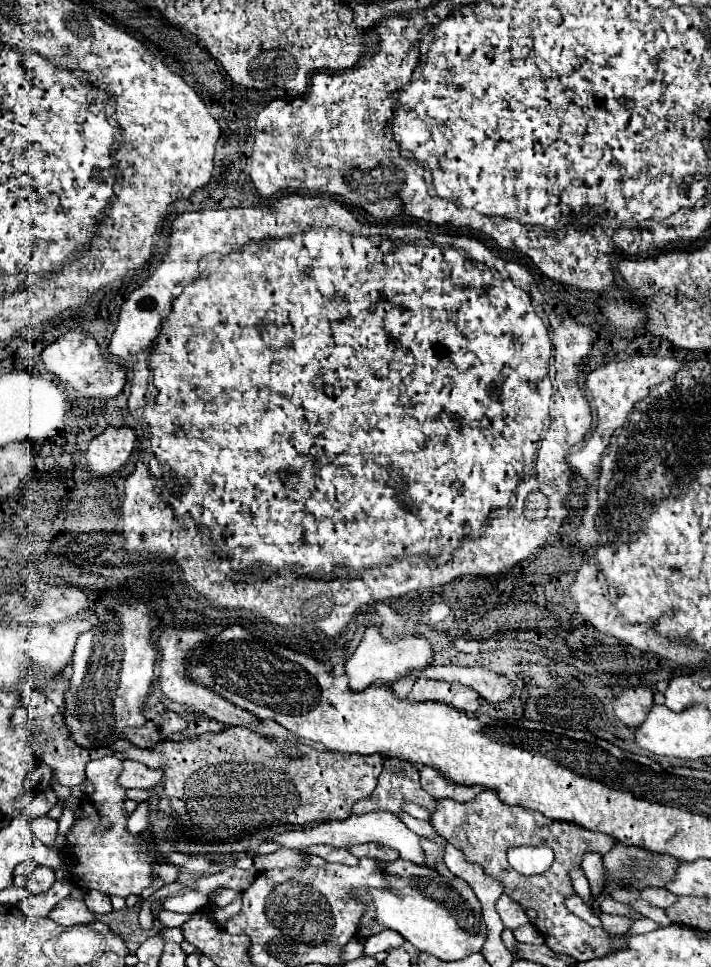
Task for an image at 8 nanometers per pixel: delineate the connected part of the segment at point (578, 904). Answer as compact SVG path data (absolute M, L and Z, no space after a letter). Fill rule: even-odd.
M579 895L569 897L569 899L567 899L567 907L569 907L569 911L573 911L575 915L589 923L592 927L602 927L599 917L596 917L591 912Z

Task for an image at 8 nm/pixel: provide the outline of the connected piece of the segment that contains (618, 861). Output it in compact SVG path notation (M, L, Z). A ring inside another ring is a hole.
M617 843L605 857L603 865L611 871L613 881L625 881L627 887L663 887L675 877L679 861L669 855L649 853L639 847Z

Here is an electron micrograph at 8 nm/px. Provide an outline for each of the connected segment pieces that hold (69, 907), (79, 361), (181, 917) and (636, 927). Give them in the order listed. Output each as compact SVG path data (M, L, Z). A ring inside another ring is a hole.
M63 899L51 913L49 917L65 927L73 927L73 925L87 925L91 921L95 921L95 913L87 909L87 905L83 901L73 901L73 899Z
M69 331L51 343L43 353L41 359L49 373L59 377L63 383L71 385L75 391L87 397L99 397L103 401L117 397L125 385L125 369L113 361L109 361L97 347L97 341L89 335L79 331Z
M162 909L157 914L157 918L165 927L180 927L191 917L187 913L176 913L169 910Z
M639 919L639 921L633 921L631 925L631 933L649 933L655 929L659 929L659 925L651 919Z

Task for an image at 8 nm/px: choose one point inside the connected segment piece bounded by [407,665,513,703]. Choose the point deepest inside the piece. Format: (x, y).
(492, 687)

